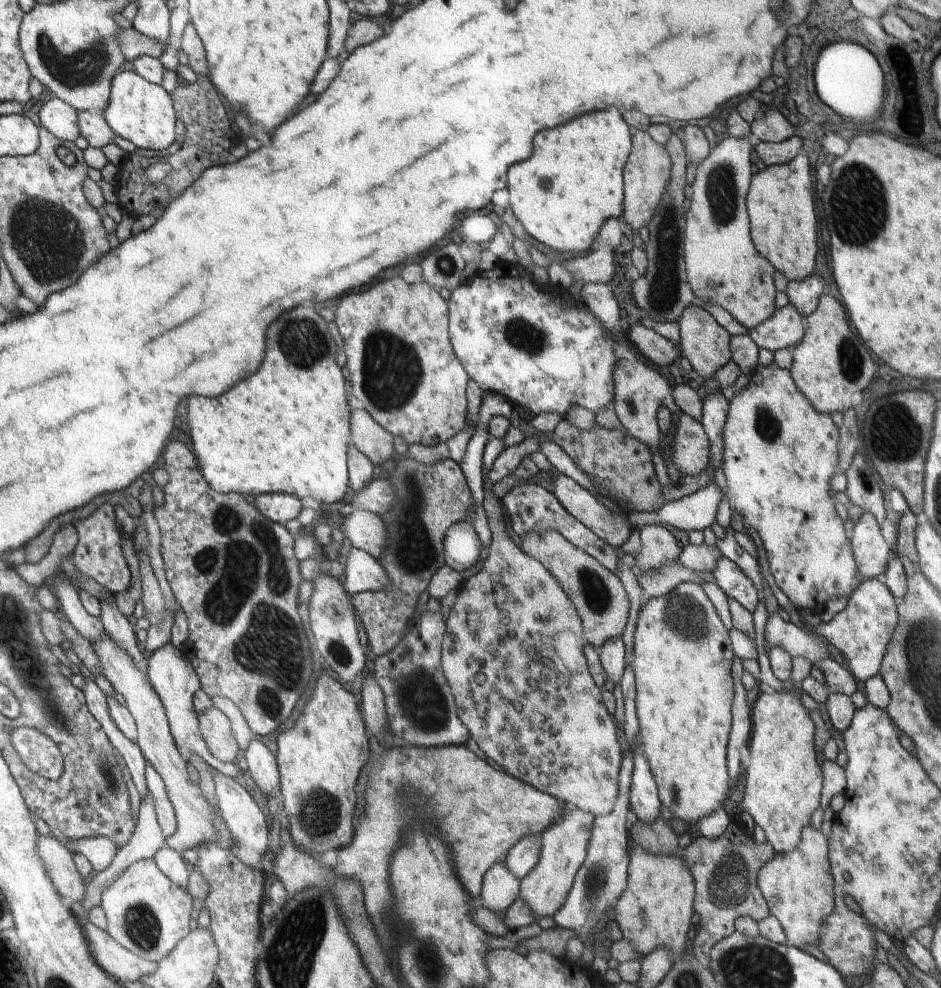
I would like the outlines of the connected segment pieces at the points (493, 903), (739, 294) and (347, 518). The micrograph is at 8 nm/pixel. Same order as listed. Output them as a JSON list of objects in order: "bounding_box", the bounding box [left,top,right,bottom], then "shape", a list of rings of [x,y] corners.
[{"bounding_box":[475,862,521,914],"shape":[[[497,862],[485,872],[479,890],[479,900],[475,904],[495,914],[507,912],[511,904],[519,898],[519,886],[521,880],[511,870],[507,870],[503,862]]]},{"bounding_box":[685,138,775,332],"shape":[[[725,138],[695,168],[691,206],[685,214],[685,276],[699,304],[721,306],[747,332],[775,314],[775,268],[751,242],[745,198],[751,186],[753,138]]]},{"bounding_box":[339,512,387,562],"shape":[[[341,512],[341,516],[343,522],[339,526],[343,528],[343,536],[351,542],[351,548],[369,554],[377,562],[387,540],[381,520],[369,512]]]}]

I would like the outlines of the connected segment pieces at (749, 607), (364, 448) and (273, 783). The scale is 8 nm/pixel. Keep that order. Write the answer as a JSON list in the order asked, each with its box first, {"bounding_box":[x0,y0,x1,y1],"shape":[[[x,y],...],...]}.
[{"bounding_box":[711,556,757,614],"shape":[[[719,556],[719,562],[713,566],[711,576],[715,578],[715,586],[725,594],[725,598],[735,600],[741,604],[749,614],[757,608],[757,590],[753,588],[751,580],[745,578],[745,574],[727,558]]]},{"bounding_box":[349,410,395,470],"shape":[[[351,410],[349,412],[349,432],[351,432],[351,444],[355,444],[355,448],[373,464],[375,470],[377,470],[377,466],[381,466],[383,462],[387,462],[389,458],[395,456],[395,452],[393,452],[393,438],[395,436],[391,436],[379,424],[375,424],[375,420],[371,420],[371,416],[365,410]]]},{"bounding_box":[241,734,279,798],"shape":[[[253,734],[245,748],[245,754],[241,754],[241,758],[245,758],[247,772],[249,772],[251,780],[257,784],[259,792],[269,798],[273,794],[273,790],[279,786],[279,770],[277,770],[273,754]]]}]

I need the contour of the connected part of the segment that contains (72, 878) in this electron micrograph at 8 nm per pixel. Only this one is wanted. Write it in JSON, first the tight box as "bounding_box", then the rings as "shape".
{"bounding_box":[35,834,87,904],"shape":[[[37,834],[35,840],[37,840],[35,848],[41,858],[43,872],[51,882],[51,888],[57,892],[59,898],[69,898],[71,902],[81,904],[87,880],[83,880],[77,874],[77,868],[73,864],[73,854],[69,854],[65,846],[61,846],[55,838],[51,838],[51,834],[47,836]]]}

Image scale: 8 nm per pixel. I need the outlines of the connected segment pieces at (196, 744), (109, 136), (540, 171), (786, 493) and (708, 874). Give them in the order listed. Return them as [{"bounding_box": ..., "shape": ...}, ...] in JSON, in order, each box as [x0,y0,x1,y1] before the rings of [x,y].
[{"bounding_box":[147,644,241,778],"shape":[[[165,644],[161,646],[159,650],[155,650],[149,660],[147,660],[147,678],[149,678],[149,684],[153,688],[153,692],[157,694],[161,706],[163,706],[163,712],[165,712],[165,718],[167,718],[167,724],[169,724],[169,732],[171,732],[171,738],[173,738],[173,744],[177,748],[177,752],[181,754],[181,758],[189,758],[189,756],[199,756],[199,760],[203,760],[209,768],[215,768],[219,774],[227,776],[227,778],[237,778],[241,776],[241,768],[237,764],[223,764],[223,762],[217,762],[209,752],[207,752],[207,746],[205,742],[201,740],[201,734],[199,734],[199,722],[197,722],[197,714],[193,710],[193,694],[201,690],[201,684],[199,680],[195,678],[195,672],[193,668],[189,666],[189,660],[183,658],[181,650],[173,648],[173,644]]]},{"bounding_box":[77,112,115,150],"shape":[[[79,112],[77,114],[77,128],[89,148],[101,150],[107,144],[113,144],[115,132],[107,126],[101,112]]]},{"bounding_box":[507,108,631,252],"shape":[[[615,108],[589,112],[557,128],[537,132],[533,136],[531,156],[507,168],[509,208],[523,226],[523,232],[531,240],[557,252],[589,252],[603,222],[619,218],[623,212],[623,166],[629,152],[631,128],[625,126]]]},{"bounding_box":[723,362,859,610],"shape":[[[775,362],[767,364],[767,366],[761,366],[757,364],[755,366],[755,372],[749,376],[749,382],[747,386],[733,394],[733,398],[729,400],[729,412],[727,412],[727,418],[725,418],[725,424],[723,424],[723,476],[725,476],[725,484],[727,484],[727,502],[729,502],[729,508],[731,508],[731,514],[733,510],[741,516],[741,522],[743,526],[749,530],[753,528],[765,548],[765,556],[767,556],[767,566],[769,566],[769,572],[771,576],[775,578],[775,584],[777,588],[795,604],[797,610],[813,610],[817,602],[825,604],[827,600],[831,600],[833,596],[841,596],[845,600],[849,600],[849,594],[859,586],[857,584],[857,564],[853,560],[853,550],[851,550],[851,542],[847,540],[847,532],[843,532],[843,522],[837,518],[835,514],[835,502],[839,500],[833,492],[829,492],[829,478],[833,474],[837,474],[837,442],[839,442],[839,430],[831,424],[831,418],[827,414],[819,414],[813,410],[811,402],[805,400],[805,396],[799,392],[799,388],[793,384],[791,380],[791,372],[789,370],[781,370]]]},{"bounding_box":[629,816,775,970],"shape":[[[661,816],[655,818],[651,824],[641,824],[635,820],[635,824],[629,828],[629,840],[631,844],[637,844],[649,854],[677,854],[685,868],[691,872],[693,886],[695,886],[695,896],[693,896],[693,912],[699,916],[697,934],[693,942],[693,958],[709,970],[709,952],[711,948],[735,934],[733,922],[739,916],[747,916],[753,922],[759,922],[769,916],[769,908],[757,888],[757,872],[761,866],[775,856],[771,844],[767,840],[763,844],[755,844],[753,836],[745,834],[745,826],[741,822],[731,822],[731,828],[723,832],[721,836],[709,840],[709,838],[695,838],[689,846],[679,848],[677,844],[677,834],[673,834],[673,828],[669,824],[671,820],[663,820]]]}]

